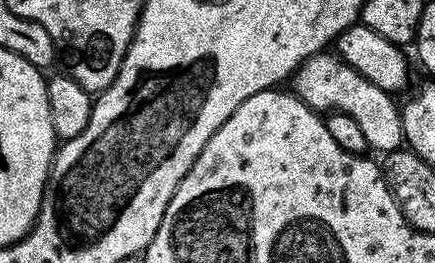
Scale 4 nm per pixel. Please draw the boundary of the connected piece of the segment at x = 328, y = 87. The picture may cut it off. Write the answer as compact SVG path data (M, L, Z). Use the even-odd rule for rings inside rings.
M323 52L317 57L303 62L292 75L293 93L305 106L313 106L319 112L337 112L352 116L356 124L360 124L366 137L366 145L371 151L389 152L403 145L402 115L399 103L386 91L376 88L360 72L356 72L349 64L341 60L329 58ZM334 61L334 62L333 62Z

